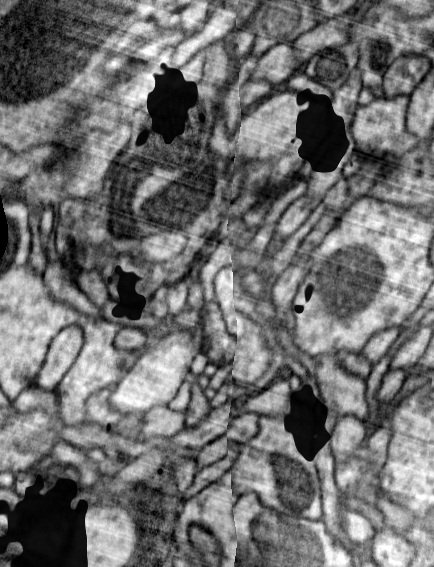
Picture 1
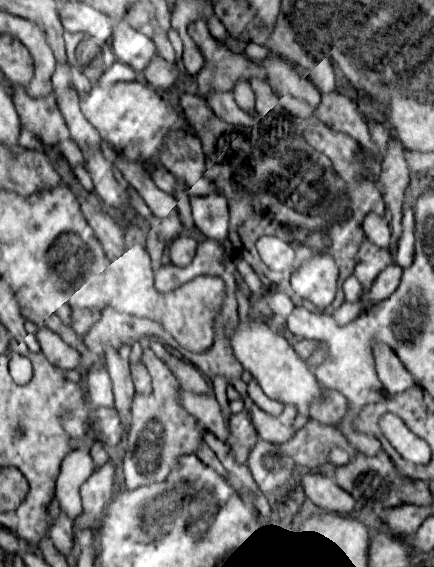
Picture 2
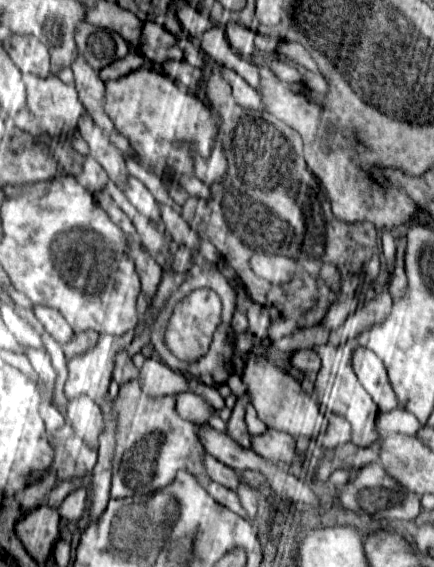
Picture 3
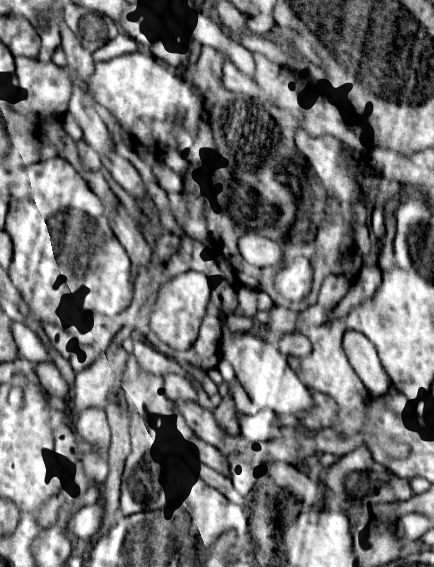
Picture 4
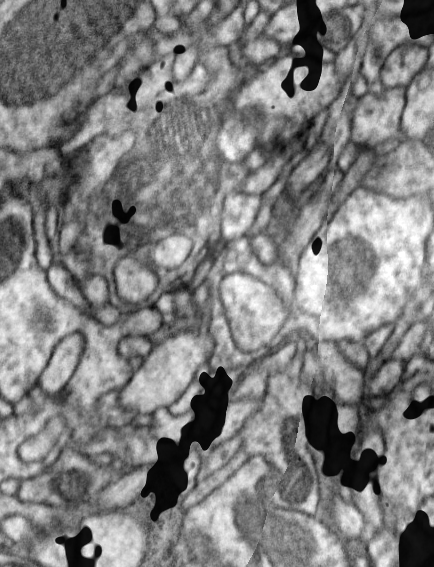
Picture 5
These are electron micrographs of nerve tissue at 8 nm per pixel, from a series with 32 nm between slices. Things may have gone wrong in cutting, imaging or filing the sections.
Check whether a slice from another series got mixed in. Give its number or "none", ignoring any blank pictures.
none

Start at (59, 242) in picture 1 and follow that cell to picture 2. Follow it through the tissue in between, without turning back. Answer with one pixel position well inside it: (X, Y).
(377, 229)

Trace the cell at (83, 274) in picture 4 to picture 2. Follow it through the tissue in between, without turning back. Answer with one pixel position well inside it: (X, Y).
(41, 247)

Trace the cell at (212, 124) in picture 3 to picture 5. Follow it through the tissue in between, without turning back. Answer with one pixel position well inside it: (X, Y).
(281, 100)

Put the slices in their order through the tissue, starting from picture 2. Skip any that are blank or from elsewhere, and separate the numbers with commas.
2, 5, 4, 1, 3

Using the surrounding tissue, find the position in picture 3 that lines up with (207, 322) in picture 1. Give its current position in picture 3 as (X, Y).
(227, 344)

